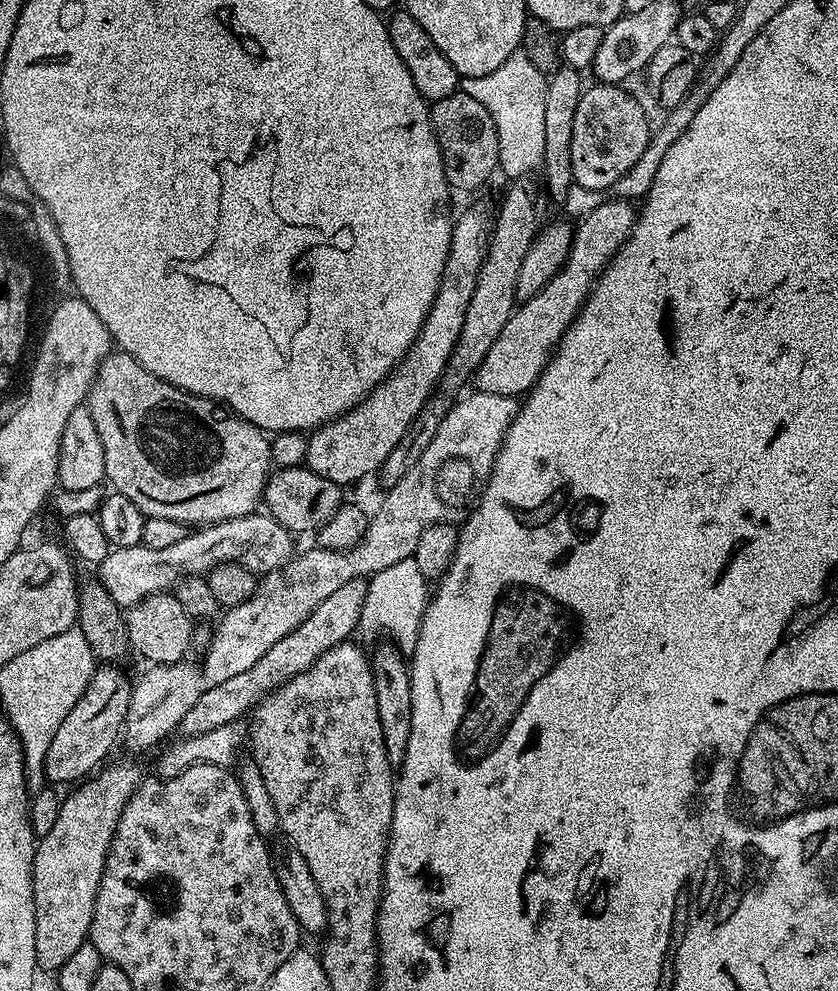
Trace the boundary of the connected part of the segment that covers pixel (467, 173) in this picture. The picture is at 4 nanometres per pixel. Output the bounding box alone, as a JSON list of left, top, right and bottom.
[430,90,500,192]

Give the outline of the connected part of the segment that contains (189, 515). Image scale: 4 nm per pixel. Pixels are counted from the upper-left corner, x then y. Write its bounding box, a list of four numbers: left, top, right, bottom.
[86,350,274,526]

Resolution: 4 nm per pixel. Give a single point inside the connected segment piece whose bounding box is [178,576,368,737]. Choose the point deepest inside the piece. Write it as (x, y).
(329, 625)

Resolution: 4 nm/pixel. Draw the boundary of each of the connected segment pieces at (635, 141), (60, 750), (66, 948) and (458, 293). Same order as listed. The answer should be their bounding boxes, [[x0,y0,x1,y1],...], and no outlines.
[[570,82,653,192],[44,666,133,785],[32,760,142,973],[306,204,494,486]]

